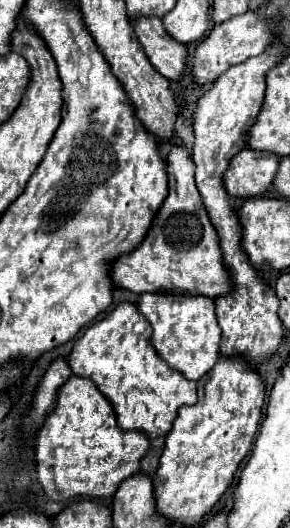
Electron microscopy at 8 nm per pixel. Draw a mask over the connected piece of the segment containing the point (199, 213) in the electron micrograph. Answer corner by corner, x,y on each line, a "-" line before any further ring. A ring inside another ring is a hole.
172,145
168,153
170,195
156,213
146,237
136,249
110,263
110,279
116,287
132,293
186,293
220,297
230,289
230,277
222,269
222,251
218,235
202,205
194,183
194,163
184,145

